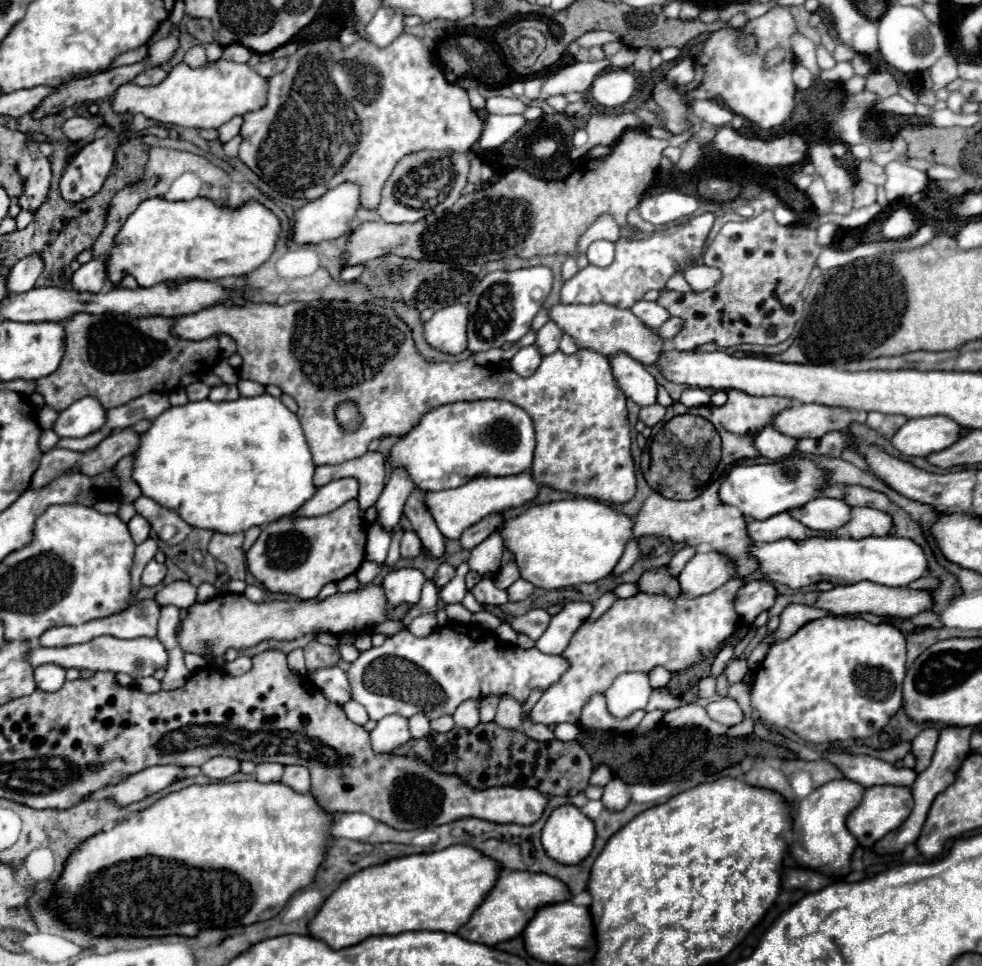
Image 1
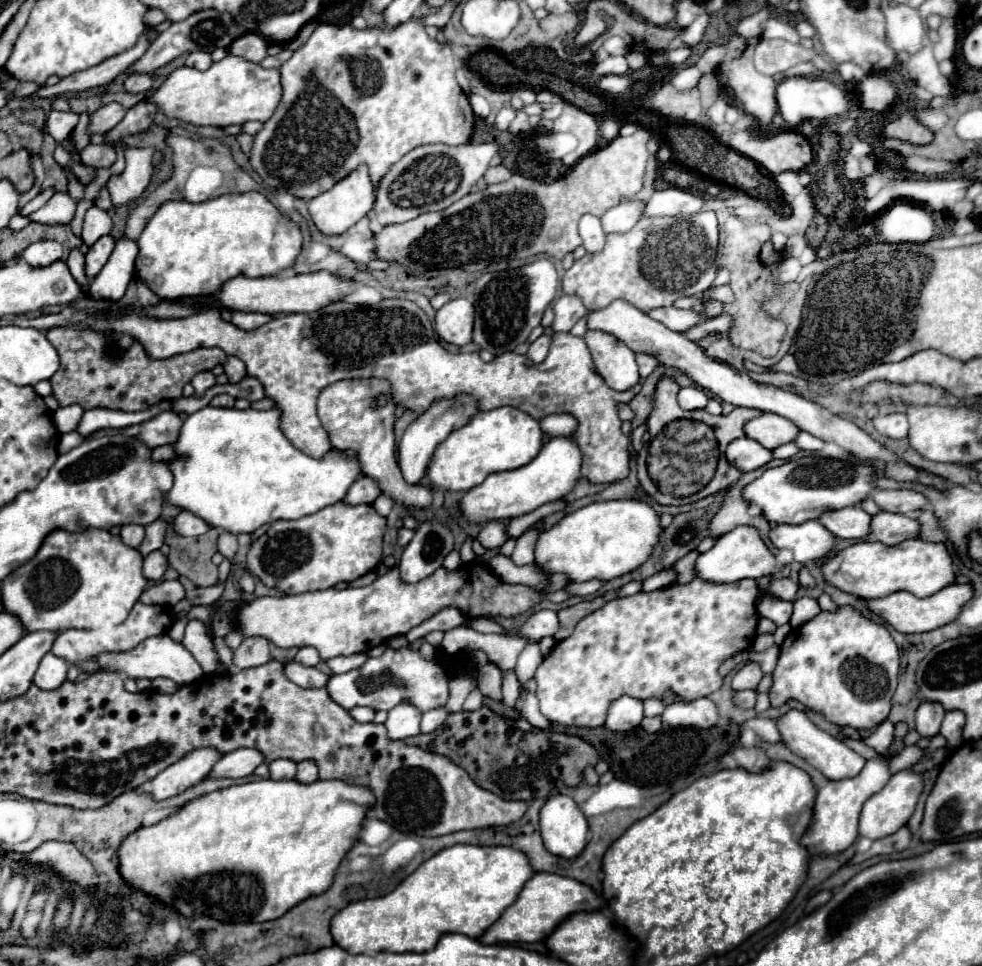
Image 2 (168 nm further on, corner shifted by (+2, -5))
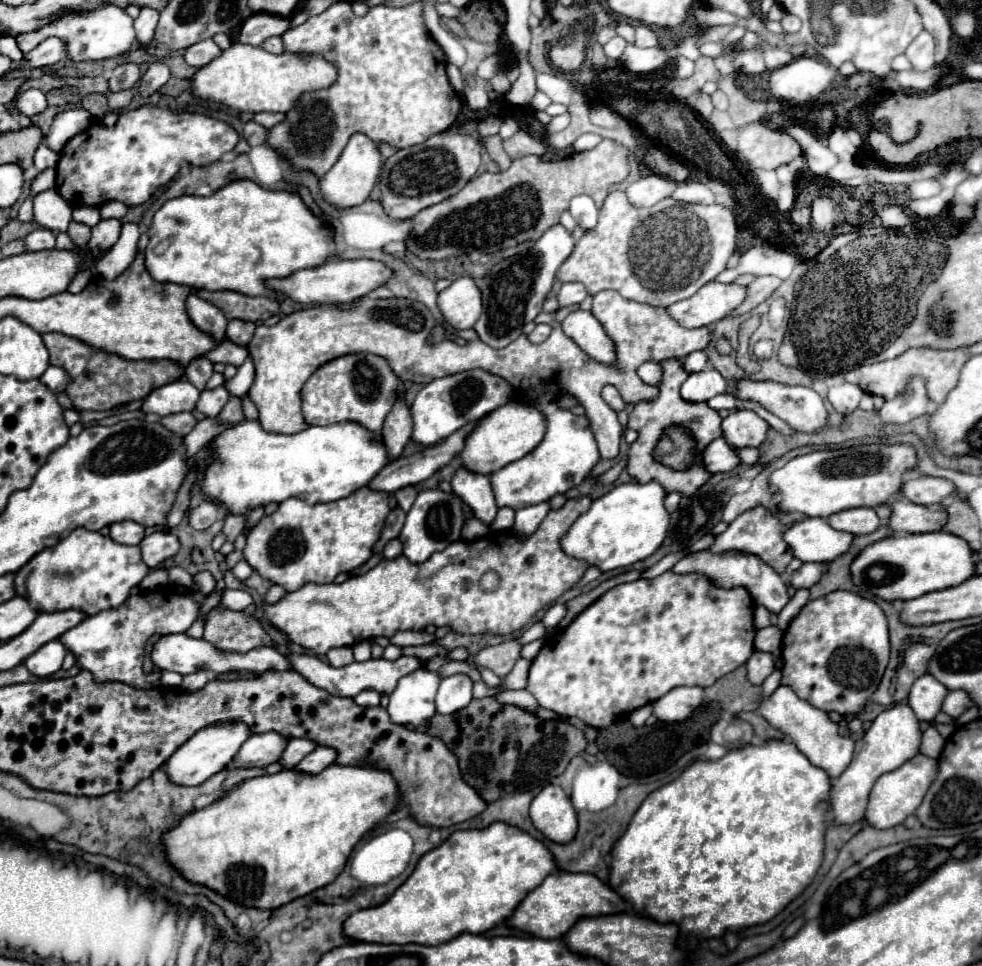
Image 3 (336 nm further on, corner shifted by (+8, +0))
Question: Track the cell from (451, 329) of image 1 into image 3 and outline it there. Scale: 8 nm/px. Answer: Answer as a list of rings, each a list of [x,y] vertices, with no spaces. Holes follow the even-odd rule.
[[[458,278],[438,294],[438,308],[454,330],[468,330],[482,312],[482,298],[472,278]]]

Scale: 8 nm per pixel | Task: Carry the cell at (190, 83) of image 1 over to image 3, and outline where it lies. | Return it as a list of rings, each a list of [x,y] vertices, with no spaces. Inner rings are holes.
[[[232,44],[210,64],[192,76],[190,94],[200,100],[220,102],[236,112],[288,112],[290,104],[308,90],[326,88],[334,82],[334,66],[320,56],[270,54],[260,46]]]

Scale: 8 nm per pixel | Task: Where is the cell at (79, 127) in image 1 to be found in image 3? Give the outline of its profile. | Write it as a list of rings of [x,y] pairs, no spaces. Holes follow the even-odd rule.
[[[122,90],[122,92],[110,92],[108,94],[108,110],[110,112],[120,112],[122,108],[126,108],[132,100],[134,92],[132,90]]]

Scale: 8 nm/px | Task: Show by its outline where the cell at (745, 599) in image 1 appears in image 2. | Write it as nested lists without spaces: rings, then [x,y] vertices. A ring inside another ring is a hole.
[[[774,579],[770,583],[770,593],[776,595],[776,597],[780,597],[780,599],[792,601],[796,597],[796,593],[798,593],[798,587],[800,585],[794,583],[792,579]]]

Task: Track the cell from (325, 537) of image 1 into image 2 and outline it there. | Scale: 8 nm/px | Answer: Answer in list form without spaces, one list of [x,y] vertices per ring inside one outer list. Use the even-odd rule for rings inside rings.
[[[336,503],[294,521],[274,521],[272,527],[252,543],[246,565],[266,587],[276,587],[286,595],[320,591],[344,581],[354,581],[372,571],[382,559],[384,533],[386,517],[372,505]]]

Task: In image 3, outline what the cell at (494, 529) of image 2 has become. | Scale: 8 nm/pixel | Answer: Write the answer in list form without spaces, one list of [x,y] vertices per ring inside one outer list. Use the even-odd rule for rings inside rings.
[[[458,468],[452,478],[454,492],[472,508],[474,518],[490,526],[498,514],[498,506],[494,502],[490,476],[484,474],[472,474],[464,468]]]

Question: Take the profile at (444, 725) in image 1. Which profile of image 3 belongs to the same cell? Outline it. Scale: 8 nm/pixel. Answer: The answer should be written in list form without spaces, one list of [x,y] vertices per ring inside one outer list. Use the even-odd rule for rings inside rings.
[[[508,640],[508,642],[502,642],[498,646],[488,646],[488,648],[482,648],[476,656],[474,656],[474,664],[478,668],[488,668],[492,670],[494,674],[498,676],[506,676],[516,660],[520,658],[520,644],[516,640]]]

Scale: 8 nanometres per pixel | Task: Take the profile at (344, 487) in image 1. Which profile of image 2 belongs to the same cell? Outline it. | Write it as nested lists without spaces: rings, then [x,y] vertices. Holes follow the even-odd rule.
[[[364,477],[360,481],[356,481],[346,497],[344,497],[344,503],[348,505],[360,505],[360,503],[374,503],[378,497],[380,497],[380,487],[376,485],[376,481],[372,481],[370,477]]]

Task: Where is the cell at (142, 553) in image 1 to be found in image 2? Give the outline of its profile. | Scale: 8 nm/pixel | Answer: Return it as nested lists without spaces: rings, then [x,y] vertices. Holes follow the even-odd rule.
[[[158,519],[154,523],[150,523],[146,527],[146,537],[142,541],[142,545],[138,547],[138,551],[142,551],[142,555],[148,555],[156,549],[160,549],[164,545],[164,539],[166,539],[166,531],[168,531],[168,523]]]

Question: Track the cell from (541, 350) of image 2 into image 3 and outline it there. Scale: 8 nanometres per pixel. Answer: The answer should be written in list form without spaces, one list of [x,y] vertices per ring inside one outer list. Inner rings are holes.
[[[538,324],[538,326],[532,330],[532,334],[528,334],[528,340],[530,340],[532,344],[540,344],[540,342],[544,342],[544,340],[550,336],[550,330],[552,330],[550,324]]]

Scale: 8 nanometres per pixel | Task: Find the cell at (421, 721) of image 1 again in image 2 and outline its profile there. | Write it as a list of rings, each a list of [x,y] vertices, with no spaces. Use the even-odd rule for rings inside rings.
[[[442,705],[440,709],[426,711],[424,717],[422,717],[422,725],[420,725],[422,727],[422,733],[430,733],[430,731],[438,729],[448,719],[448,715],[450,715],[450,711],[446,709],[446,705]]]

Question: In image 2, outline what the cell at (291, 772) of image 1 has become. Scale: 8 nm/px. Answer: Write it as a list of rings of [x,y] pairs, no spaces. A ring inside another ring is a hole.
[[[300,761],[298,763],[298,773],[296,779],[300,783],[314,783],[318,779],[318,769],[316,765],[312,765],[312,761]]]

